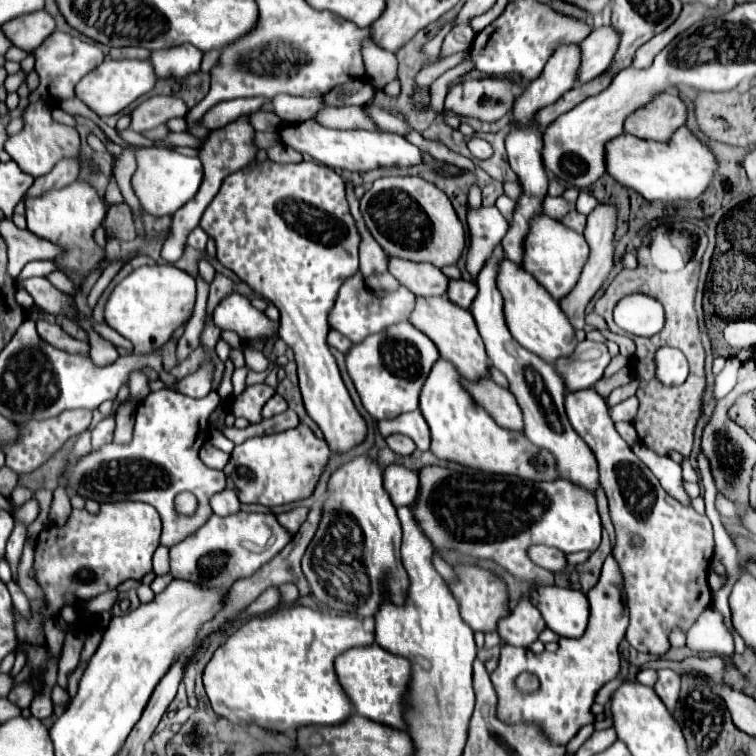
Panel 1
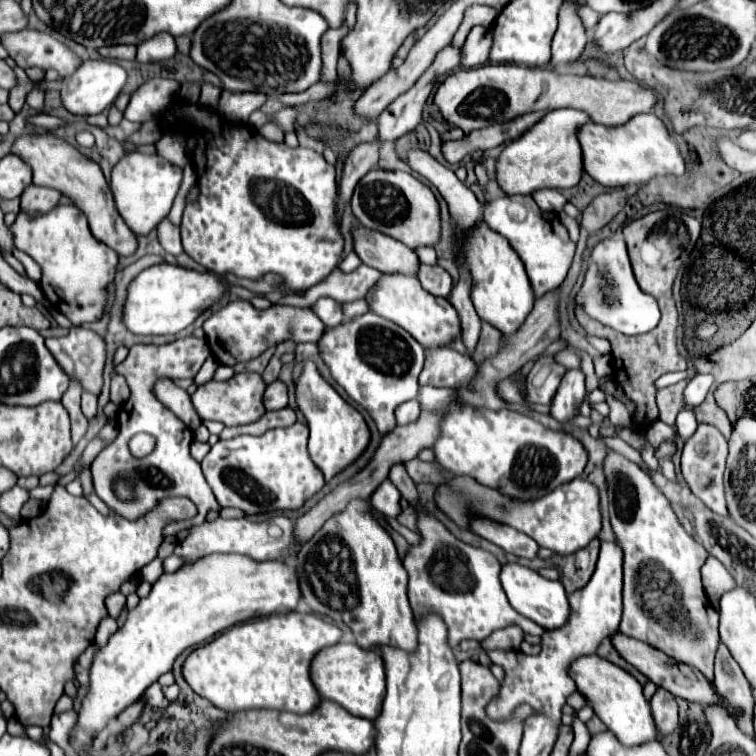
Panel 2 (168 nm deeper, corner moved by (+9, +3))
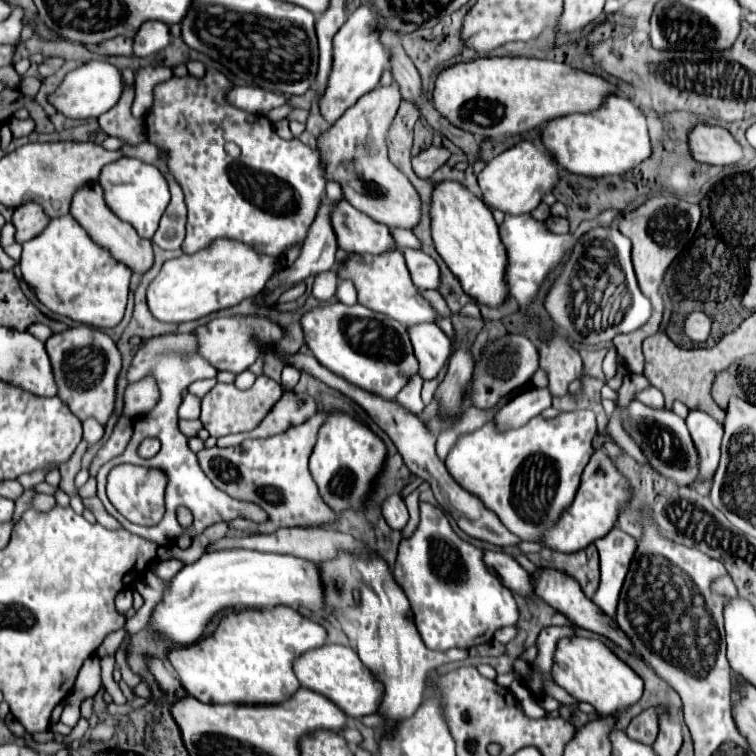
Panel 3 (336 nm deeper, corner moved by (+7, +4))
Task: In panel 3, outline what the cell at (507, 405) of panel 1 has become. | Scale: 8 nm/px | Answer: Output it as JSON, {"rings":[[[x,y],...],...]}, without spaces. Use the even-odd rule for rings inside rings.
{"rings":[[[414,324],[414,328],[408,328],[408,336],[420,364],[420,376],[432,380],[450,356],[450,338],[436,324]]]}

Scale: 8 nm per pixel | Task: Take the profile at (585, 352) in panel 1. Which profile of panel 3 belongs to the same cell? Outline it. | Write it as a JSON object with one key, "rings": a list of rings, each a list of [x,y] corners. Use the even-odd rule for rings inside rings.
{"rings":[[[528,388],[526,392],[512,396],[490,422],[494,422],[498,432],[506,432],[506,428],[520,428],[550,404],[552,396],[548,388]]]}

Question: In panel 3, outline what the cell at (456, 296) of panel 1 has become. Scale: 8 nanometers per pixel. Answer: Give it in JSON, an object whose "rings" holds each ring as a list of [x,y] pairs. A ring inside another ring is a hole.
{"rings":[[[404,248],[404,258],[406,258],[406,266],[410,270],[410,276],[416,288],[426,290],[426,288],[438,286],[440,270],[438,270],[438,264],[428,254],[424,254],[422,250]]]}

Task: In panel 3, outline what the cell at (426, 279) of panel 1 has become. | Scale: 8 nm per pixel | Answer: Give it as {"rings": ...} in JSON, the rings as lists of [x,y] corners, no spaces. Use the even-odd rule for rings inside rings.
{"rings":[[[346,200],[332,208],[330,224],[334,224],[334,234],[338,236],[338,248],[348,254],[382,254],[396,246],[384,224],[370,220]]]}

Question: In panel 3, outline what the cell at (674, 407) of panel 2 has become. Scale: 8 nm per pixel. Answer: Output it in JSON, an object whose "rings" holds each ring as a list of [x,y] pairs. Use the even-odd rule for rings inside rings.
{"rings":[[[658,332],[644,340],[644,376],[650,380],[652,386],[660,388],[666,398],[666,408],[672,408],[674,400],[684,402],[692,410],[702,410],[710,414],[716,422],[724,422],[726,412],[716,406],[716,402],[710,396],[710,386],[714,382],[714,376],[722,372],[726,366],[730,366],[740,356],[722,356],[722,340],[714,348],[698,348],[698,350],[684,350],[674,346],[674,342],[664,334]]]}

